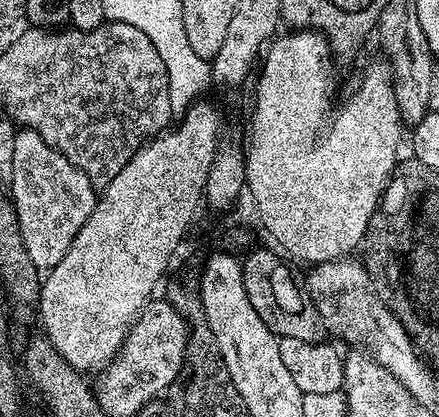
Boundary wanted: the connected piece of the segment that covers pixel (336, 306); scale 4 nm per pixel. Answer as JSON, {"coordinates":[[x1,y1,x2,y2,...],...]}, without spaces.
{"coordinates":[[351,259,316,264,312,268,315,270,307,277,306,292,327,325,328,334,336,333,347,341,355,341,351,343,358,343,369,351,390,372,395,369,395,357,411,357,411,349,415,343,407,334,407,328,395,318,395,310,385,307,378,292,372,289,371,293,372,278,367,270,358,260,347,260]]}

